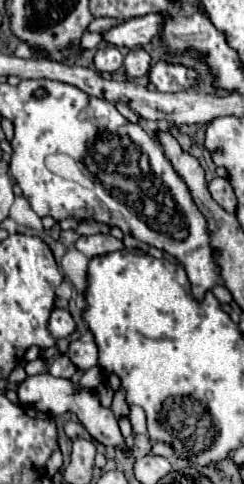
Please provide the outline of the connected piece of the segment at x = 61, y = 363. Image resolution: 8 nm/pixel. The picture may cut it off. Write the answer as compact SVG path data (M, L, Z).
M59 355L59 357L51 363L51 367L49 367L49 373L51 373L53 377L65 377L65 379L69 379L75 371L77 371L77 369L75 369L75 365L69 361L67 355Z

